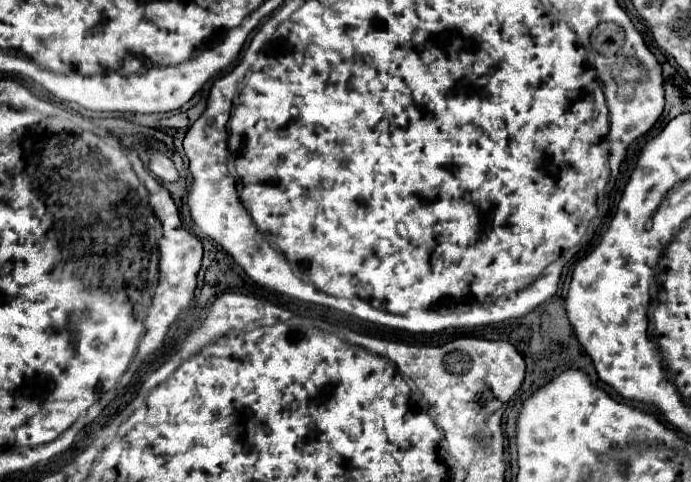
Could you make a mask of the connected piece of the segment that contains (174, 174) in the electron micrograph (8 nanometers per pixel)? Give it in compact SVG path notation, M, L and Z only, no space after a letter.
M155 152L155 154L151 156L149 170L151 170L157 178L161 178L163 182L177 182L177 180L179 180L179 172L175 170L173 162L171 162L165 154L161 154L161 152Z

